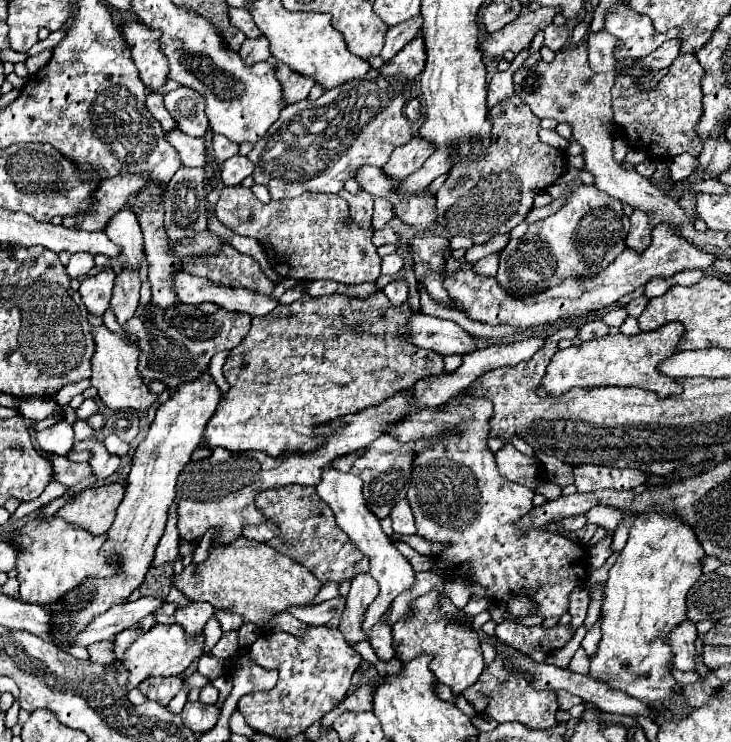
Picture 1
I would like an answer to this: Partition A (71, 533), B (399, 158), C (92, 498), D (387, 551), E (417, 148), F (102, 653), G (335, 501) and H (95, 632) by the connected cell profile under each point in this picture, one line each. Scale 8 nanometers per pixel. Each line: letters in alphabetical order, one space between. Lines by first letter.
A
B E
C
D G
F
H

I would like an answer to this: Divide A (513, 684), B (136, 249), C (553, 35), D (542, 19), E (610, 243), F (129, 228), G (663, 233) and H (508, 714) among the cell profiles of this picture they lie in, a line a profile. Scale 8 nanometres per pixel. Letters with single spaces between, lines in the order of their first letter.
A H
B F
C
D
E
G

